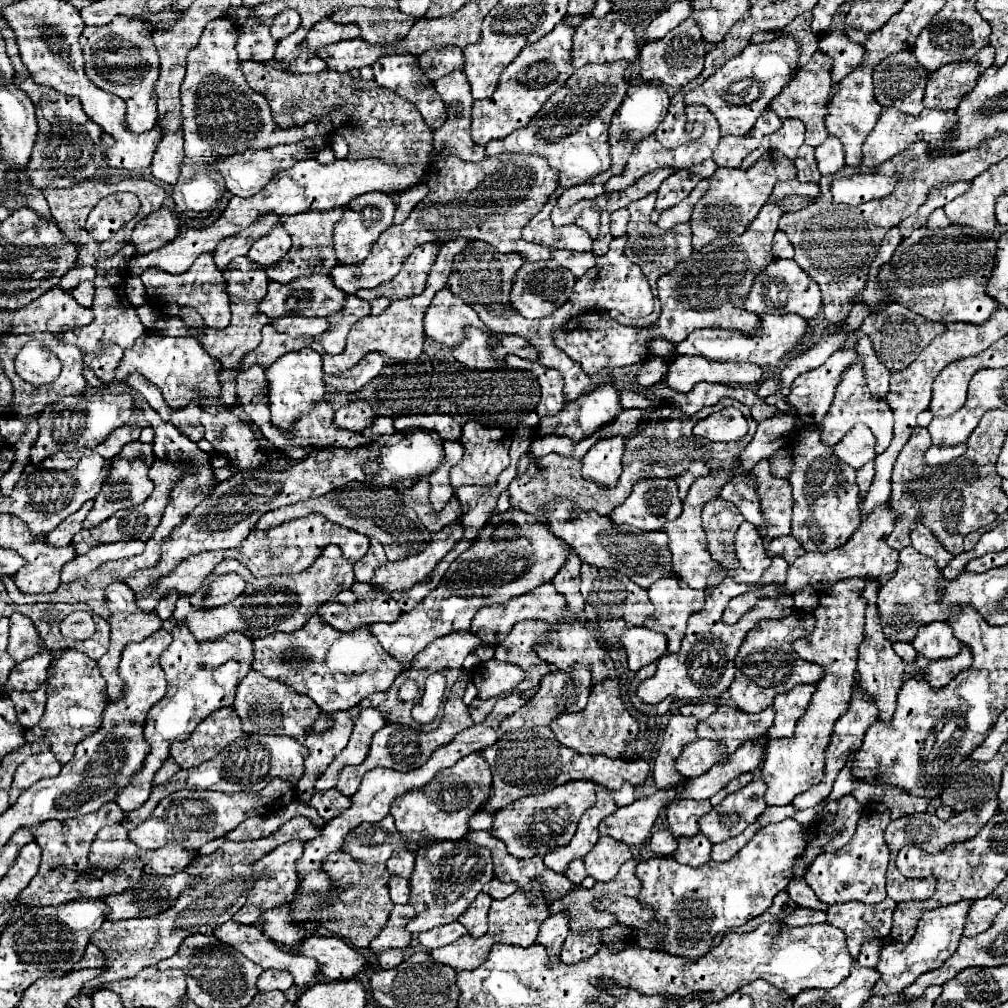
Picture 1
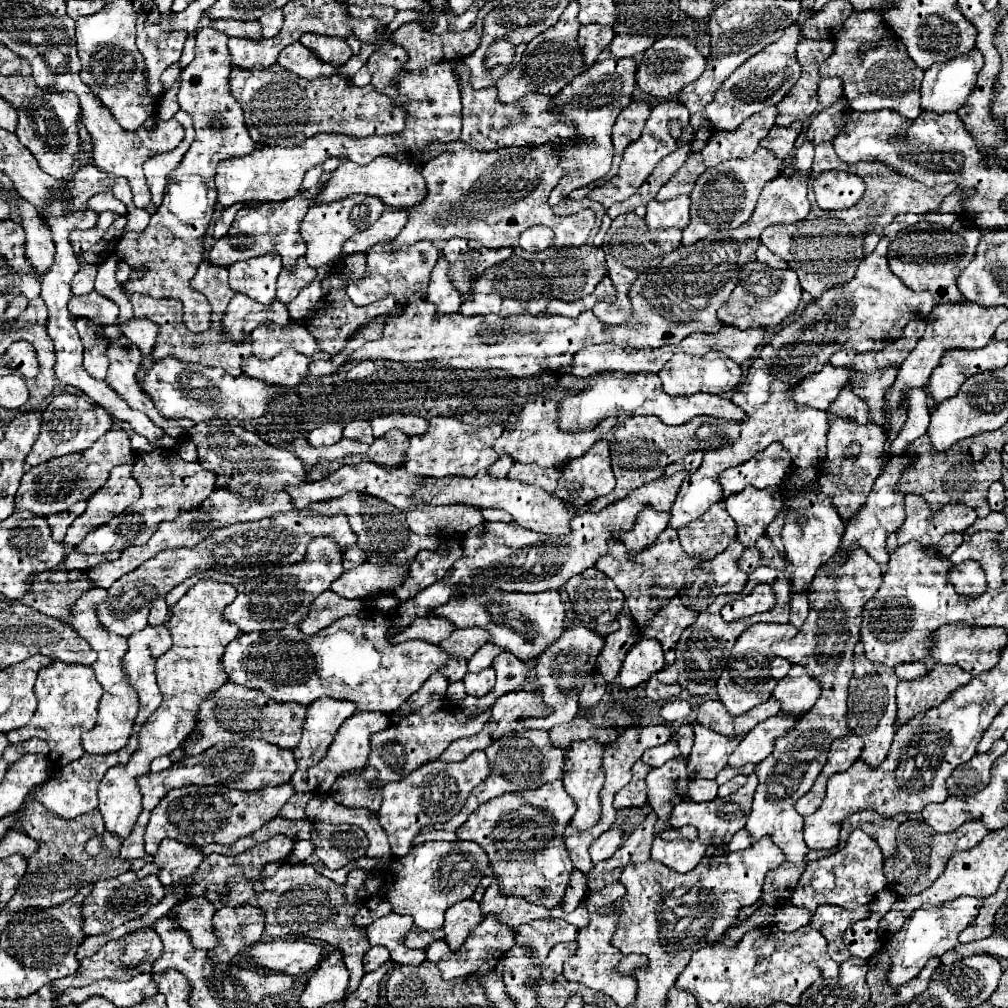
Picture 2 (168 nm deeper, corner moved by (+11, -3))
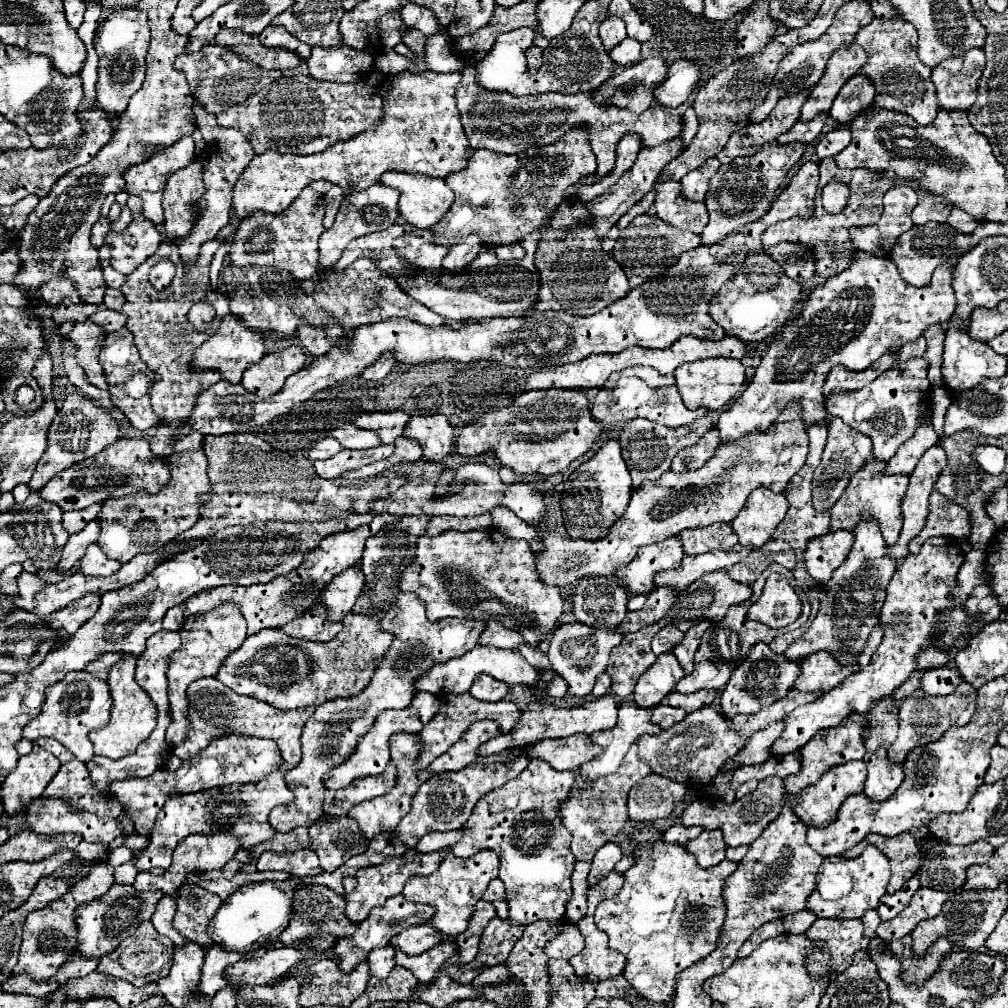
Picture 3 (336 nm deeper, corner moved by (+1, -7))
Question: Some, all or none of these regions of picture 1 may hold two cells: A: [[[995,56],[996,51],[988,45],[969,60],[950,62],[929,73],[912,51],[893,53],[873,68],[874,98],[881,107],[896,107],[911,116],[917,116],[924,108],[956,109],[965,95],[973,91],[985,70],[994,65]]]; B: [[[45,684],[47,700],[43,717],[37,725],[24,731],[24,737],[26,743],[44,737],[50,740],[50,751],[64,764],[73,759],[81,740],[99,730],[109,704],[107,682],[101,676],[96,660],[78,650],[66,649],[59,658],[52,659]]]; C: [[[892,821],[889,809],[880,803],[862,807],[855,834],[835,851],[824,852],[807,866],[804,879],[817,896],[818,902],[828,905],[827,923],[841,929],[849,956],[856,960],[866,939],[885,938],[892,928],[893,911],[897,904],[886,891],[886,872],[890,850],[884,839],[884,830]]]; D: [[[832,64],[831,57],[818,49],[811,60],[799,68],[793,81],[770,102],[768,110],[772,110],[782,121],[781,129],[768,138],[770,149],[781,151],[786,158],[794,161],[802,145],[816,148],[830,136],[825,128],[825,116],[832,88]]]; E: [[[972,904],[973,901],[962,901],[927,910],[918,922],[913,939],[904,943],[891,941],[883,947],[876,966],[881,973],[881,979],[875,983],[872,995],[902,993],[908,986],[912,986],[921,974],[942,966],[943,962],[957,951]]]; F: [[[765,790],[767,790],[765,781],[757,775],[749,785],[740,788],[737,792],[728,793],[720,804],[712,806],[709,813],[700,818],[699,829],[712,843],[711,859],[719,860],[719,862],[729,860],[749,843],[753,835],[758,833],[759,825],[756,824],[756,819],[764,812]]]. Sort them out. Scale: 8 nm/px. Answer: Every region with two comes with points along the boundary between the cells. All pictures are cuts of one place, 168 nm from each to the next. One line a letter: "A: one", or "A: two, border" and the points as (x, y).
A: two, border (929, 73), (922, 98), (922, 105), (924, 107)
B: one
C: two, border (887, 894), (881, 901), (873, 903), (850, 900), (832, 903), (828, 906)
D: two, border (782, 121), (785, 118), (798, 118), (803, 123), (805, 126), (804, 144)
E: one
F: two, border (755, 823), (752, 822), (736, 835), (712, 845)

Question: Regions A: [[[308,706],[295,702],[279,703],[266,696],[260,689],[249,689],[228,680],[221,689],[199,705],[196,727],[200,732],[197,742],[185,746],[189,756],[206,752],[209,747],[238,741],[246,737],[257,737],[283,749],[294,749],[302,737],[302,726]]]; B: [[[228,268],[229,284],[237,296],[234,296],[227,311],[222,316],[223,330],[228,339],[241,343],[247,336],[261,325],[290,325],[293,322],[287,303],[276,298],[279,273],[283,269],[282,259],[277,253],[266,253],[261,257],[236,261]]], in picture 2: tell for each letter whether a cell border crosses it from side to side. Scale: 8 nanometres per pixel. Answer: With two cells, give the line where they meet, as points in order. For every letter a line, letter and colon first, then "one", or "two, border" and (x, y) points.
A: one
B: two, border (237, 292), (243, 292), (253, 300), (258, 300), (264, 304), (272, 301), (275, 297)

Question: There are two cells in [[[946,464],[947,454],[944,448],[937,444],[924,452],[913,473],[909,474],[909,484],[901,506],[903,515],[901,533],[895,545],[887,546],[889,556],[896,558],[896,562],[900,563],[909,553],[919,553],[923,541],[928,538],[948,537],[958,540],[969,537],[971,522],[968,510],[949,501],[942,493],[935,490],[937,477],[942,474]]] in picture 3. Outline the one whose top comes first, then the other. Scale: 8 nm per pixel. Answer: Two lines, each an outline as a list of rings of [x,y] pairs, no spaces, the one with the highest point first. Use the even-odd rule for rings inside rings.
[[[937,444],[924,452],[924,455],[922,455],[920,461],[916,464],[913,473],[909,474],[909,484],[901,506],[901,514],[903,515],[901,533],[895,545],[887,546],[889,556],[896,558],[896,562],[900,563],[904,557],[909,555],[908,544],[924,529],[925,522],[929,515],[930,495],[935,491],[937,477],[942,474],[946,464],[947,454],[944,448],[942,448],[940,444]]]
[[[933,491],[929,498],[929,515],[925,527],[908,544],[909,553],[917,554],[928,538],[948,537],[953,540],[969,537],[971,522],[968,510]]]

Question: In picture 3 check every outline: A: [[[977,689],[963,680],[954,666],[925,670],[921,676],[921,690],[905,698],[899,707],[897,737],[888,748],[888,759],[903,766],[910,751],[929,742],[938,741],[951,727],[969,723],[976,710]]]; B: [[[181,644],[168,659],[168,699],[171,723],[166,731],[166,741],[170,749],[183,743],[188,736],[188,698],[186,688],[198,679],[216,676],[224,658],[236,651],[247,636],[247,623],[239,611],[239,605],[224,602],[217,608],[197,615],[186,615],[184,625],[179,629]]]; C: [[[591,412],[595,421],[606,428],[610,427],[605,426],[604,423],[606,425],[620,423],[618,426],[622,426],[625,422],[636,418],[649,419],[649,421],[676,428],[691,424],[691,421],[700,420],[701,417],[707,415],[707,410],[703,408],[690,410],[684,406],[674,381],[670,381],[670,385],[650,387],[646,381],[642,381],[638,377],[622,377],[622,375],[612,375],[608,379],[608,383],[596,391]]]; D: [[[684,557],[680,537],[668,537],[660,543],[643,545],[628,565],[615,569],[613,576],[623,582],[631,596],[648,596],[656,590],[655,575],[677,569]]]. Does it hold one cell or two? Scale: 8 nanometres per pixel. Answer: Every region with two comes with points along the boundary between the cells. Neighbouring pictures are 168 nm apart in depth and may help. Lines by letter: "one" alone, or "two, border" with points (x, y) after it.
A: two, border (963, 681), (949, 694), (932, 695), (924, 690), (920, 690)
B: one
C: one
D: one

